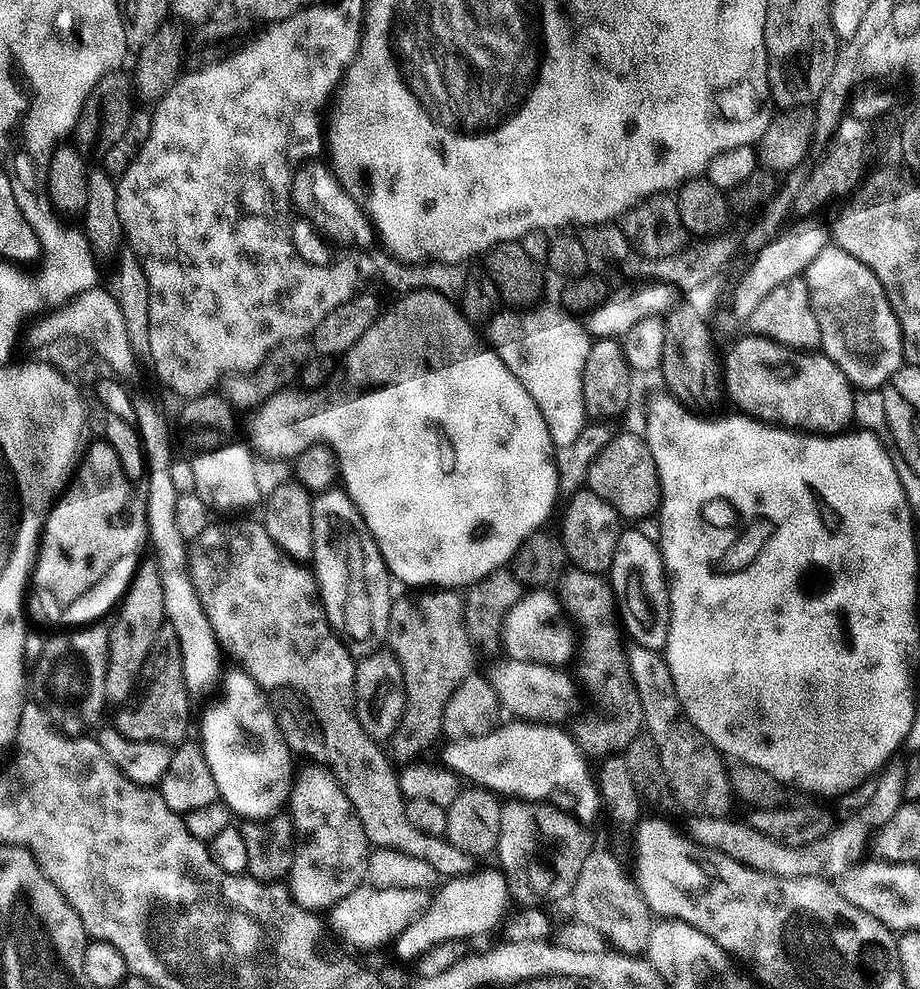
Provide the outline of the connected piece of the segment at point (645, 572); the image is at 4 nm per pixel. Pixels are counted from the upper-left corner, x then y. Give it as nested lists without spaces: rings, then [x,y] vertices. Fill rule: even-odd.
[[[625,527],[618,538],[618,546],[614,548],[610,569],[612,595],[618,605],[618,616],[627,639],[632,644],[640,644],[644,648],[660,652],[666,646],[672,609],[668,574],[664,571],[659,543],[636,528],[639,527]]]

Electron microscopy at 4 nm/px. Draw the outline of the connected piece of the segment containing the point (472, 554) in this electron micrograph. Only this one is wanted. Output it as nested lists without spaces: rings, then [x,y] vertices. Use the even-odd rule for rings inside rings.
[[[419,289],[416,292],[405,292],[393,302],[392,306],[386,311],[381,311],[377,320],[372,326],[358,339],[347,352],[342,356],[344,365],[340,368],[340,373],[333,375],[328,383],[323,385],[319,390],[292,392],[293,390],[285,390],[283,392],[275,392],[264,404],[259,406],[251,413],[252,416],[248,420],[248,437],[247,443],[250,445],[253,453],[257,457],[269,456],[272,460],[288,460],[300,455],[302,450],[306,450],[312,444],[325,444],[326,447],[332,449],[332,453],[336,456],[336,466],[338,469],[339,479],[342,481],[342,487],[348,493],[348,497],[354,502],[354,506],[358,506],[358,510],[362,514],[362,518],[366,522],[366,526],[370,530],[370,534],[374,538],[374,542],[378,546],[378,550],[382,554],[384,564],[388,567],[389,573],[397,581],[401,580],[404,584],[413,584],[411,587],[416,590],[464,590],[469,586],[478,583],[482,578],[486,578],[490,574],[501,571],[505,566],[511,565],[512,559],[516,556],[516,551],[522,546],[522,542],[526,542],[528,536],[541,531],[545,527],[544,523],[552,516],[552,496],[554,498],[554,485],[557,483],[556,466],[554,458],[554,445],[550,438],[550,430],[546,426],[546,418],[542,418],[542,410],[538,410],[538,406],[534,406],[534,398],[530,398],[526,386],[522,386],[522,382],[518,382],[518,378],[514,378],[514,374],[510,374],[510,370],[506,366],[506,362],[502,362],[502,358],[498,358],[498,354],[494,351],[491,344],[483,335],[476,333],[477,325],[469,320],[463,312],[460,311],[459,303],[451,296],[443,296],[430,289]]]

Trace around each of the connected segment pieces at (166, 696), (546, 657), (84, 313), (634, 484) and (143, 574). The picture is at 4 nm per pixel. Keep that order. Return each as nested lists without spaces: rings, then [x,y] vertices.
[[[169,646],[164,652],[164,657],[160,660],[160,665],[156,668],[156,673],[152,676],[152,681],[148,684],[148,689],[137,695],[136,709],[133,712],[120,713],[114,727],[123,736],[131,740],[157,740],[163,744],[178,745],[189,739],[188,723],[193,723],[192,704],[188,691],[186,690],[186,678],[182,674],[182,658],[180,649]]]
[[[547,587],[533,588],[521,595],[520,601],[509,610],[500,627],[500,644],[513,660],[549,664],[563,669],[571,665],[578,652],[578,632],[560,602],[559,595]]]
[[[95,288],[88,292],[83,292],[68,301],[68,303],[61,305],[57,310],[52,310],[49,316],[44,316],[37,322],[37,330],[32,328],[28,334],[34,338],[38,336],[42,342],[56,340],[59,336],[73,336],[79,340],[87,340],[89,349],[93,353],[96,352],[109,367],[114,366],[118,372],[117,375],[124,381],[131,381],[131,376],[136,376],[140,372],[141,361],[138,359],[130,334],[126,332],[126,318],[122,318],[122,310],[120,303],[116,301],[115,295],[111,291],[104,291],[103,288]]]
[[[624,432],[613,435],[608,445],[590,462],[586,487],[610,506],[625,521],[640,522],[660,507],[660,479],[654,458],[643,435]]]
[[[148,558],[136,565],[136,573],[128,584],[128,590],[124,593],[115,616],[116,621],[108,628],[108,669],[104,694],[109,705],[120,704],[128,695],[133,695],[136,679],[156,644],[156,635],[159,634],[160,627],[163,629],[166,624],[162,574],[159,573],[155,559]]]

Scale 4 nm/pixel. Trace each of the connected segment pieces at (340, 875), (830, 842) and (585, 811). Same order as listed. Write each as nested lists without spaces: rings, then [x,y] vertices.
[[[327,767],[299,769],[287,811],[296,829],[296,846],[286,883],[303,908],[323,913],[365,883],[370,845],[343,786]]]
[[[892,762],[879,773],[875,781],[876,789],[869,796],[868,801],[857,810],[853,816],[848,816],[844,821],[837,823],[826,835],[810,842],[801,848],[791,848],[782,842],[772,840],[766,834],[754,830],[746,822],[740,824],[733,818],[722,816],[698,816],[693,815],[686,827],[687,835],[696,843],[718,850],[746,866],[750,866],[759,872],[768,872],[772,876],[782,878],[798,878],[799,876],[819,876],[835,878],[852,864],[860,863],[860,843],[867,841],[869,837],[878,831],[890,818],[894,818],[896,811],[904,805],[904,764]]]
[[[519,718],[511,722],[513,724],[501,723],[478,738],[445,743],[443,767],[456,773],[465,781],[487,788],[488,791],[495,792],[504,798],[515,798],[525,802],[551,802],[556,806],[569,804],[572,807],[571,815],[576,820],[585,826],[591,825],[591,820],[602,812],[602,797],[593,769],[588,769],[589,757],[577,748],[575,739],[569,733],[567,736],[563,732],[565,730],[563,727],[525,722]]]

